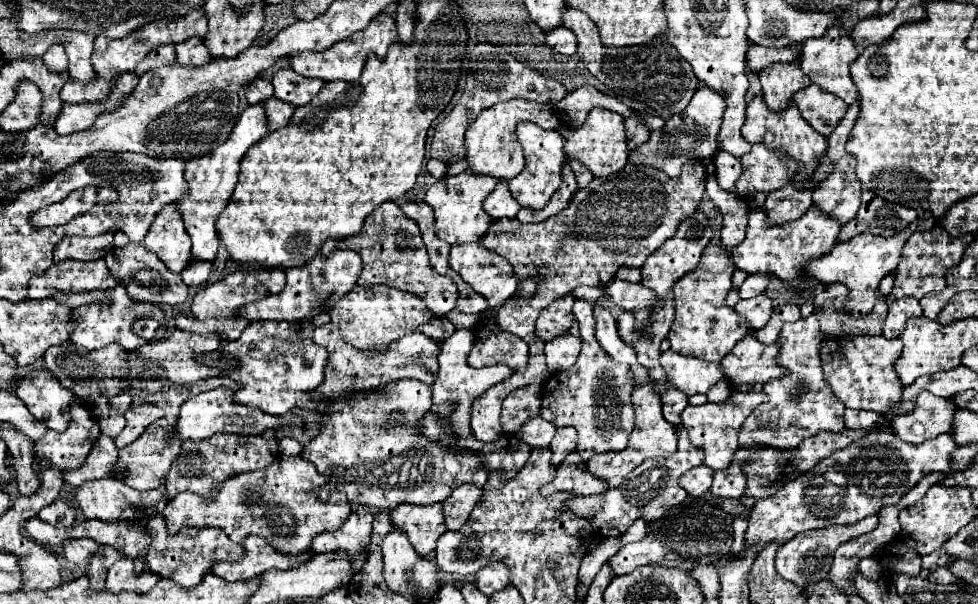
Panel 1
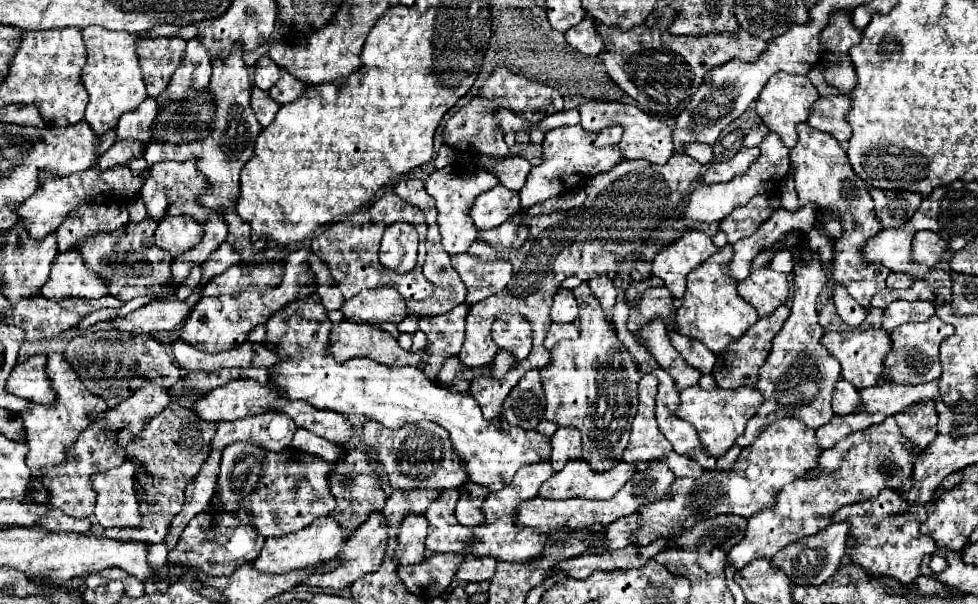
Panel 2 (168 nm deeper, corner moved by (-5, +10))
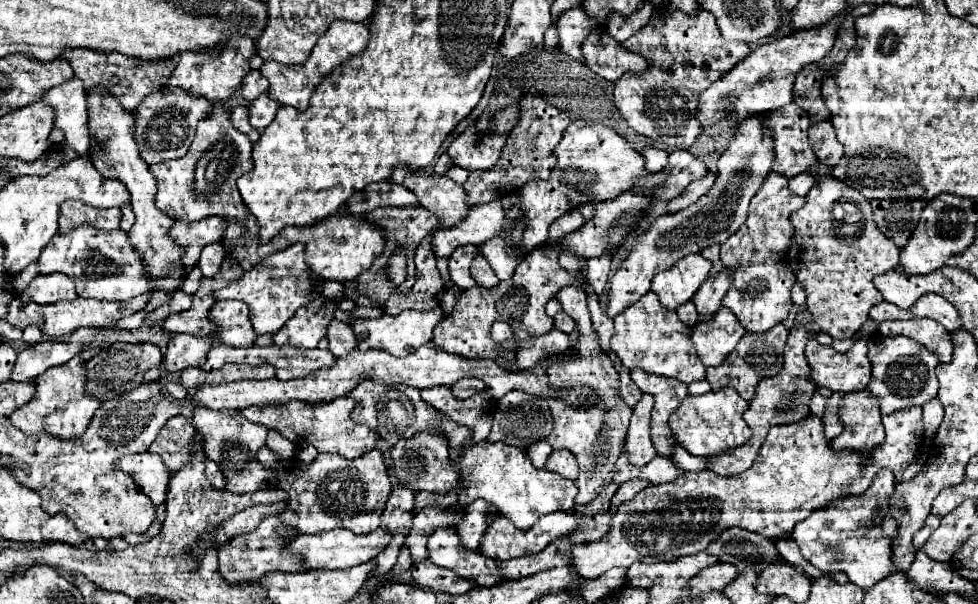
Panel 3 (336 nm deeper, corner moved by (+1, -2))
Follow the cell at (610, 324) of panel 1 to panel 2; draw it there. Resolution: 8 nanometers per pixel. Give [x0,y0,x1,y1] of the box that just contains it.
[589,277,617,319]

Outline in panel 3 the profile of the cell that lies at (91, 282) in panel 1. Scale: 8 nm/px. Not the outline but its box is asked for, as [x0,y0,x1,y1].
[19,273,77,303]

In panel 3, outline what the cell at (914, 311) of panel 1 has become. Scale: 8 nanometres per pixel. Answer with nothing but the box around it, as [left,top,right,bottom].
[879,319,953,363]

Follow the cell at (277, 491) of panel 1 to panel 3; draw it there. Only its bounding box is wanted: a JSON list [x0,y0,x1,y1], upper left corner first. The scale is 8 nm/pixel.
[193,407,275,493]

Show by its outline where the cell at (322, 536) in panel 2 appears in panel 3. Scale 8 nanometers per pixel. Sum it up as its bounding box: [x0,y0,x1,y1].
[287,529,393,571]

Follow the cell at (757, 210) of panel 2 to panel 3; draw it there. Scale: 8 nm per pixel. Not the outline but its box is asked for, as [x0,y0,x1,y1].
[720,171,805,333]

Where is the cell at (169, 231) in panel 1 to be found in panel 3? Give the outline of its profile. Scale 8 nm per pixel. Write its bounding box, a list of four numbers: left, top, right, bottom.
[171,217,227,267]

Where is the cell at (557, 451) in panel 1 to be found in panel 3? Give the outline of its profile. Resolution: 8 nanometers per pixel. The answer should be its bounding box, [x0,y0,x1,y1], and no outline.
[545,449,579,481]

